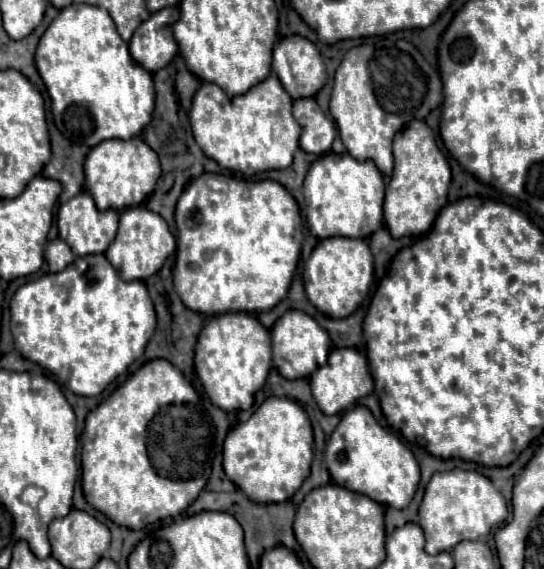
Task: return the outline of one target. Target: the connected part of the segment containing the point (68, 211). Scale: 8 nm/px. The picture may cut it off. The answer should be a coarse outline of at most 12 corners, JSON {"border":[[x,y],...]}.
{"border":[[88,192],[58,208],[60,238],[76,256],[102,254],[118,230],[116,210]]}

